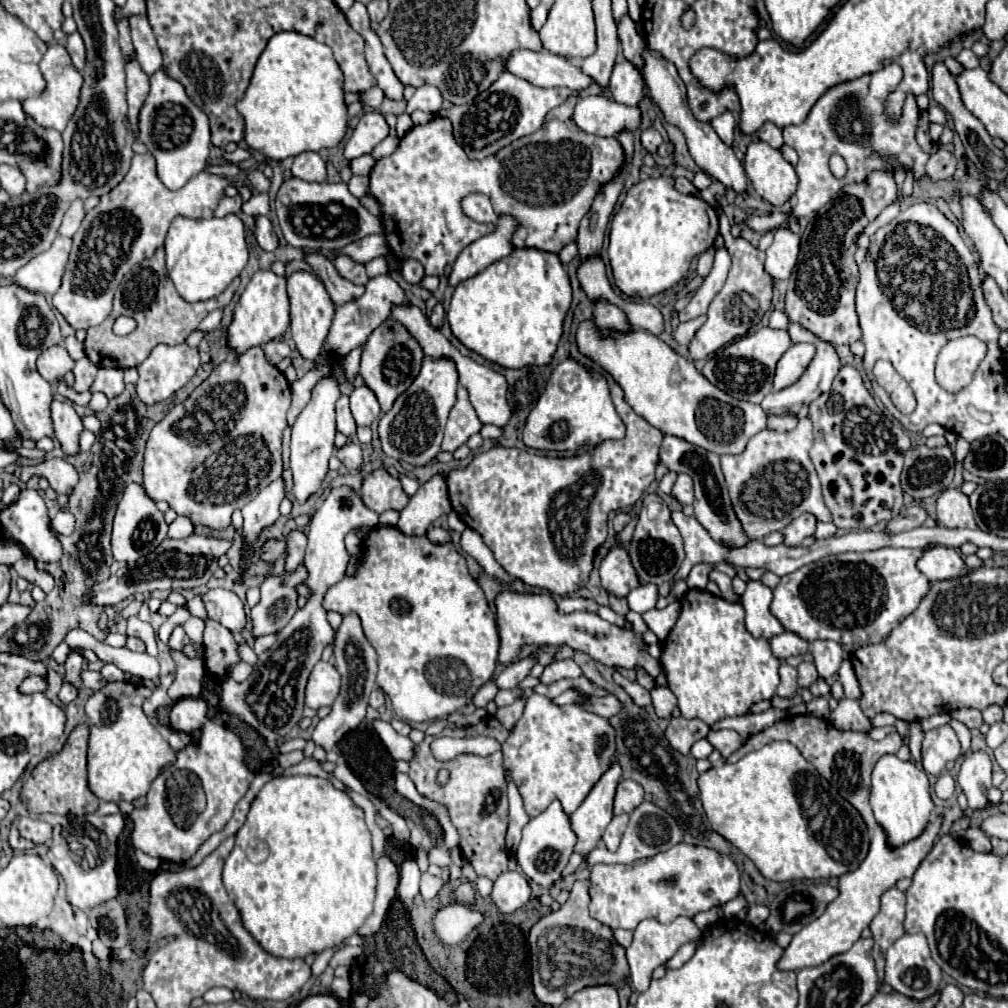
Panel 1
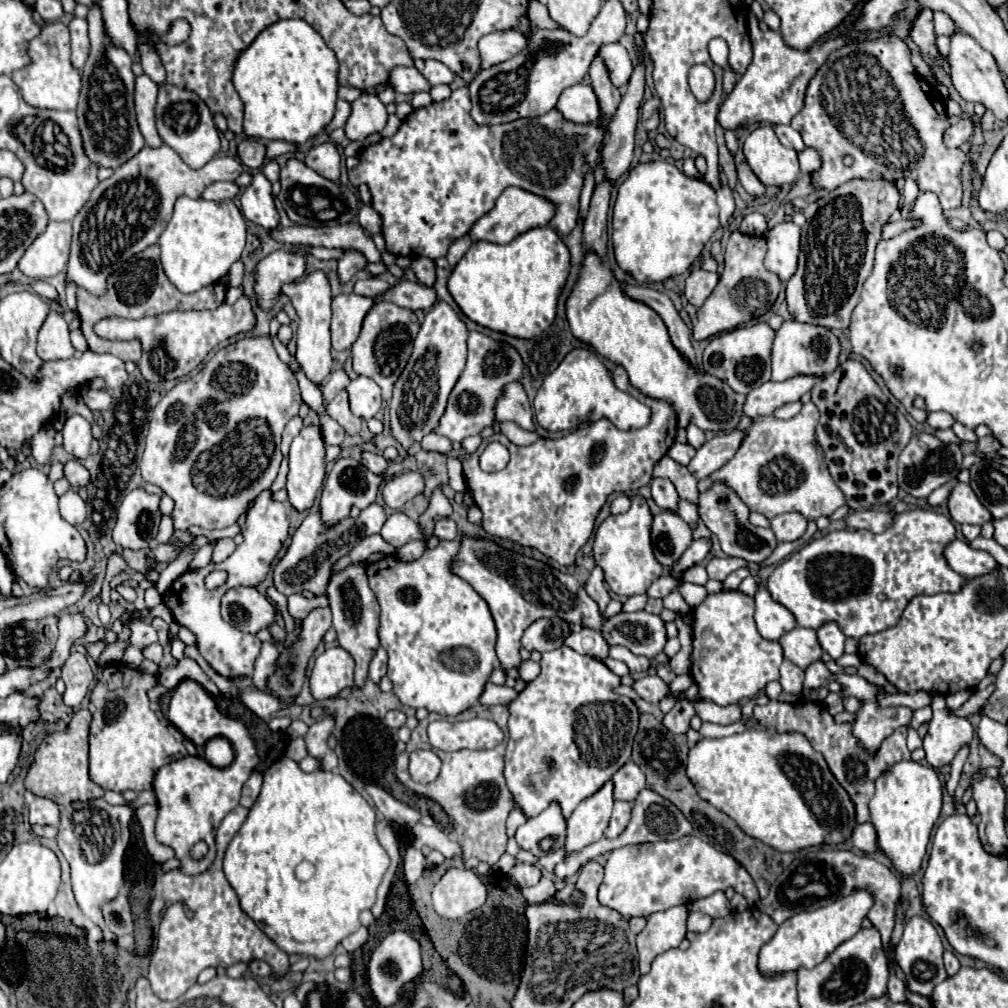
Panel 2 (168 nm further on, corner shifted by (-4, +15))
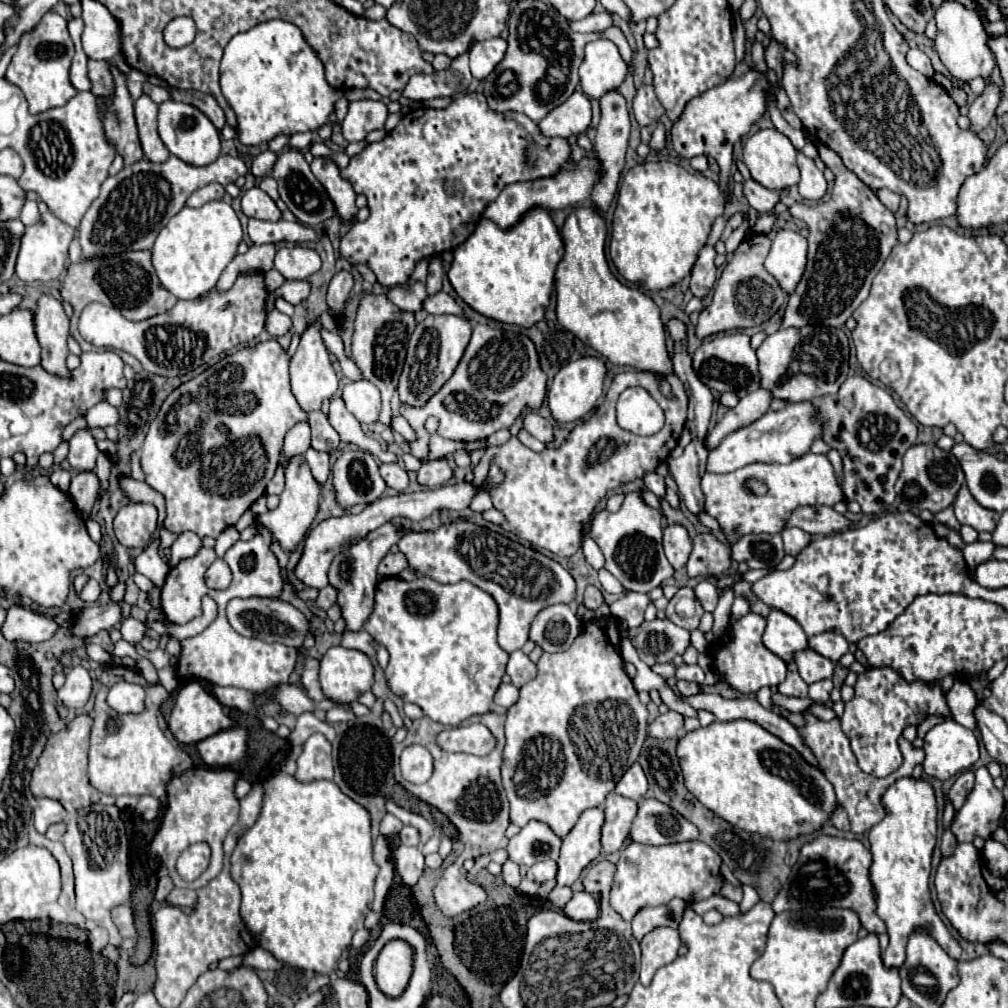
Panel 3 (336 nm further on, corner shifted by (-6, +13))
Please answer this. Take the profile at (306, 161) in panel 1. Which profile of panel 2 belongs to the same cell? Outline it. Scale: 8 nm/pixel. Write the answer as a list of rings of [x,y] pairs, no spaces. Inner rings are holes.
[[[322,143],[312,147],[306,153],[306,161],[304,161],[310,169],[314,169],[316,173],[320,173],[322,177],[330,179],[330,181],[338,181],[340,179],[340,155],[336,151],[334,143]]]

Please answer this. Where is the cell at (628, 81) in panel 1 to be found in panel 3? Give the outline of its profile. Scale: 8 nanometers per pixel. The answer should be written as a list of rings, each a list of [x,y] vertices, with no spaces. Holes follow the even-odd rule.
[[[600,39],[586,45],[586,57],[580,67],[582,91],[598,99],[602,93],[618,89],[628,75],[628,65],[612,41]]]

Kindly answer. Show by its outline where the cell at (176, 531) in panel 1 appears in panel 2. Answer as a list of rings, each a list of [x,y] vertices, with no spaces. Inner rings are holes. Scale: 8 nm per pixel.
[[[164,517],[162,523],[160,523],[160,529],[158,529],[158,535],[156,535],[156,541],[158,543],[166,543],[174,533],[174,527],[172,527],[172,519],[170,517]]]

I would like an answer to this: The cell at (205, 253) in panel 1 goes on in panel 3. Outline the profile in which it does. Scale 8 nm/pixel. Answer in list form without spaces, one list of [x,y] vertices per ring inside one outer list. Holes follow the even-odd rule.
[[[210,201],[198,209],[184,207],[158,233],[152,247],[152,263],[160,283],[178,299],[198,299],[216,285],[220,273],[236,257],[242,235],[240,219],[226,201]]]

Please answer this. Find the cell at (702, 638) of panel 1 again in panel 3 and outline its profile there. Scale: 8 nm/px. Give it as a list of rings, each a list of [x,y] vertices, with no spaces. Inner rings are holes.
[[[750,611],[738,621],[734,621],[730,641],[716,641],[710,647],[710,655],[714,657],[714,673],[718,675],[718,679],[724,679],[738,693],[750,695],[762,687],[778,685],[786,678],[786,663],[778,655],[768,651],[762,643],[764,627],[766,627],[764,617]]]

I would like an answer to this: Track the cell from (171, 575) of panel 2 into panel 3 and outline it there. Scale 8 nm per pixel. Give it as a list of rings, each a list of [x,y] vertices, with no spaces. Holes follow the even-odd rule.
[[[190,531],[182,533],[174,545],[172,545],[172,557],[170,557],[170,567],[176,567],[184,559],[192,559],[198,551],[202,549],[202,539]]]

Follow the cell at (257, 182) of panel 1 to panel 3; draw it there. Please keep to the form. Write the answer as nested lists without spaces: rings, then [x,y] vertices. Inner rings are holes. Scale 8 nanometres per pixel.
[[[266,175],[266,177],[262,177],[262,181],[260,181],[260,185],[258,185],[262,191],[266,191],[274,201],[278,199],[278,191],[276,191],[276,179],[272,177],[272,175]]]

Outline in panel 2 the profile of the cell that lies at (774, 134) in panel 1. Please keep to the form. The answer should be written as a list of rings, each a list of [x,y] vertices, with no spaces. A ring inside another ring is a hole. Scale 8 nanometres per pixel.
[[[776,125],[774,131],[776,131],[776,135],[778,135],[778,139],[780,139],[780,143],[782,143],[784,147],[790,147],[790,149],[794,149],[794,151],[798,151],[798,153],[806,149],[800,133],[798,133],[796,129],[792,129],[790,125]]]

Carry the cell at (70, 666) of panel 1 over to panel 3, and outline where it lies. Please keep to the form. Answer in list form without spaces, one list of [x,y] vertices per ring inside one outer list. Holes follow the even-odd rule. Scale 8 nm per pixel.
[[[82,665],[70,667],[66,671],[66,683],[58,691],[58,699],[66,707],[80,709],[80,707],[84,707],[88,703],[90,693],[92,693],[92,677],[90,677],[88,669],[82,667]]]

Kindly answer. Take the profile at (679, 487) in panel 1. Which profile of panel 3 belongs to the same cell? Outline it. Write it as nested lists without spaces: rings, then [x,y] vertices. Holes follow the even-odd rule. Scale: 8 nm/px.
[[[810,401],[802,403],[788,403],[782,411],[768,411],[758,421],[730,433],[718,447],[714,447],[708,453],[706,471],[708,473],[730,473],[736,471],[748,463],[790,463],[790,459],[796,459],[798,455],[804,455],[810,451],[810,445],[814,439],[818,439],[822,433],[822,423],[818,423],[818,409]]]

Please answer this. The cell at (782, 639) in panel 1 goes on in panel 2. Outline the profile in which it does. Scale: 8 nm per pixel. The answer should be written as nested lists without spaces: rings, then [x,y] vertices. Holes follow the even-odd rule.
[[[796,627],[796,629],[788,631],[786,635],[782,635],[782,639],[778,643],[784,649],[784,657],[790,659],[800,669],[806,669],[808,665],[812,665],[814,661],[818,661],[822,657],[822,647],[816,639],[814,629]]]

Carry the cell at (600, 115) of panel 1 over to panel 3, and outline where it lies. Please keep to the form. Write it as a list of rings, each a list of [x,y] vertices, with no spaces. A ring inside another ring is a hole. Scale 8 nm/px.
[[[574,91],[570,99],[554,107],[540,123],[540,131],[546,137],[574,137],[586,133],[592,121],[590,99],[582,91]]]

